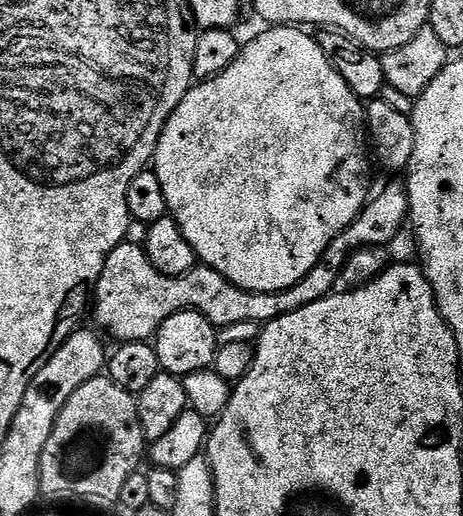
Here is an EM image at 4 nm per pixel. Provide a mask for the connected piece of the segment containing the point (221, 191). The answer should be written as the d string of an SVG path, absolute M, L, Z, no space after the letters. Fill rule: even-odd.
M269 26L264 30L266 32L259 33L250 44L246 43L242 47L239 58L235 58L235 62L231 62L231 66L227 66L223 74L194 83L183 102L175 106L157 143L157 153L153 156L151 168L163 186L163 198L167 198L169 207L168 215L178 224L183 238L190 243L191 250L204 267L219 270L223 278L243 290L278 292L298 284L320 262L333 239L343 230L350 228L369 203L371 140L367 135L365 122L366 105L337 73L316 39L305 33L308 31L297 26Z

